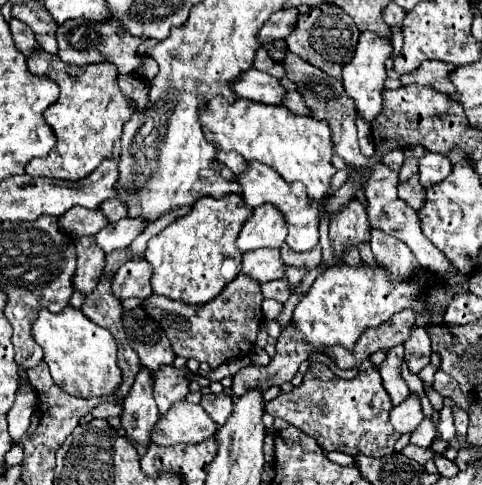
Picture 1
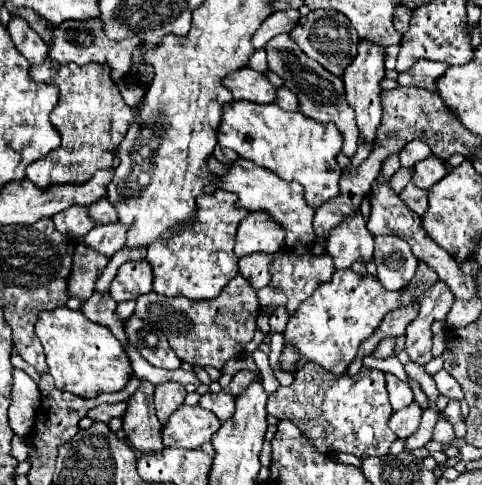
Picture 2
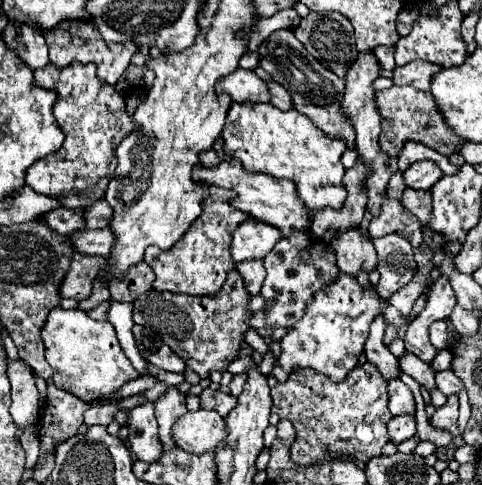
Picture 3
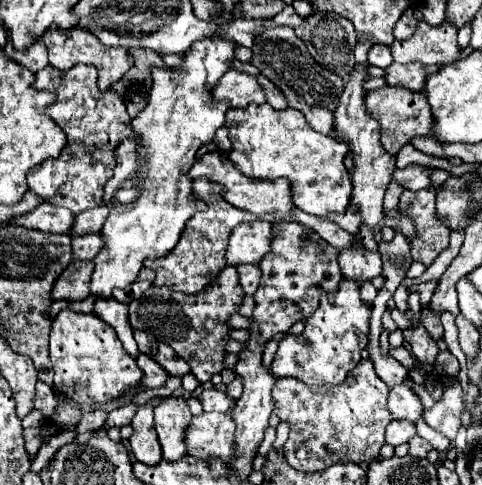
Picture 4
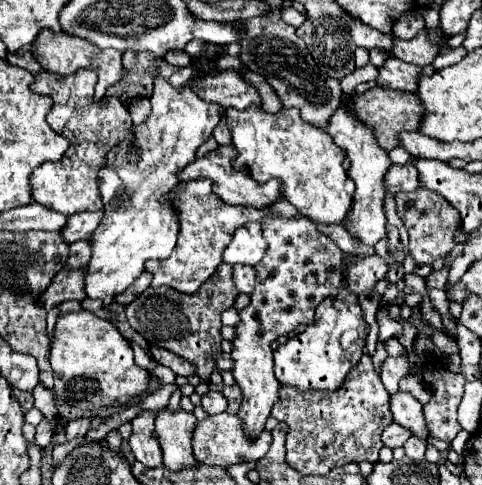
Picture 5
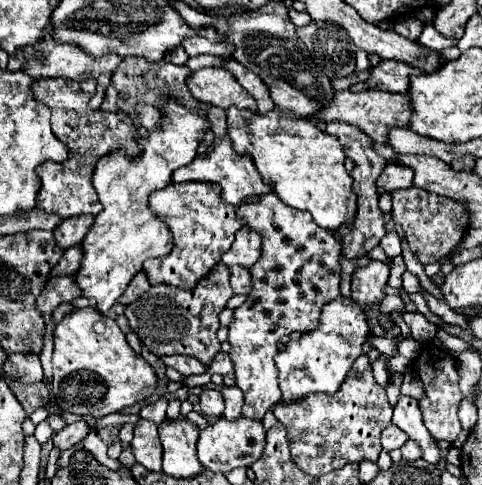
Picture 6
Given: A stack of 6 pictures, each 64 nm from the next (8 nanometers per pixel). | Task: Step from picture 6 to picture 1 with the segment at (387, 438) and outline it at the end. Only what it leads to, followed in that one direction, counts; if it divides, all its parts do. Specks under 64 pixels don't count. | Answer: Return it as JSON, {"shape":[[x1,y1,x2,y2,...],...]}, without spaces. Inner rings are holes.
{"shape":[[410,394,408,400,400,402,398,406,392,408,390,412,390,422,392,426,400,432,400,434,406,434,406,432,414,432,416,426,424,420,424,414,422,414,422,406,420,406,420,400,416,394]]}

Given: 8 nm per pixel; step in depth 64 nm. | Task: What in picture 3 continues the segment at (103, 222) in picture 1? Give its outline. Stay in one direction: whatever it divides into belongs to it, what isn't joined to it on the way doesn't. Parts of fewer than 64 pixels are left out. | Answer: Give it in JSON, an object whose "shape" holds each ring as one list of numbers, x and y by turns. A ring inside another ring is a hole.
{"shape":[[56,208,42,216,42,220,56,232,70,236,84,230,84,212,72,212,72,208]]}

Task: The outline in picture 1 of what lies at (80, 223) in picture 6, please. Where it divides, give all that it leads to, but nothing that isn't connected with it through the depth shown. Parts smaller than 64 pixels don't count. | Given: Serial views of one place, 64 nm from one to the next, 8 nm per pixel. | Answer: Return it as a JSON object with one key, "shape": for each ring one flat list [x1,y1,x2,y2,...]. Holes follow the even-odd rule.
{"shape":[[112,198,112,200,106,200,100,210,106,214,106,218,110,222,118,222,120,218,124,218,128,214,128,208,124,208,124,200,120,198]]}

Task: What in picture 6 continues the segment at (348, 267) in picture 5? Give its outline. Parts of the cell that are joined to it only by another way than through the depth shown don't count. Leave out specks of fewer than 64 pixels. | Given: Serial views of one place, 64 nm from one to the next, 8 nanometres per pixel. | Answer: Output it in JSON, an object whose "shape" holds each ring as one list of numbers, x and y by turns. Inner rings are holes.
{"shape":[[370,260,368,266,356,268,352,274,352,298,366,308,368,306,368,318,370,318,370,328,374,330,376,336,384,334,384,330,378,324,378,312,380,312,380,302,384,298,384,286,388,280,388,264,380,260]]}

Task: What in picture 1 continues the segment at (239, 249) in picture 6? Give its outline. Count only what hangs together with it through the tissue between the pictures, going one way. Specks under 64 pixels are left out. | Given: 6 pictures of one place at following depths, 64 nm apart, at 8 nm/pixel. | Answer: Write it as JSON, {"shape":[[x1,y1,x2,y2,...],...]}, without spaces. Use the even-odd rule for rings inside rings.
{"shape":[[262,204,244,224,236,246,242,252,256,248,280,248,286,240,286,218,274,204]]}

